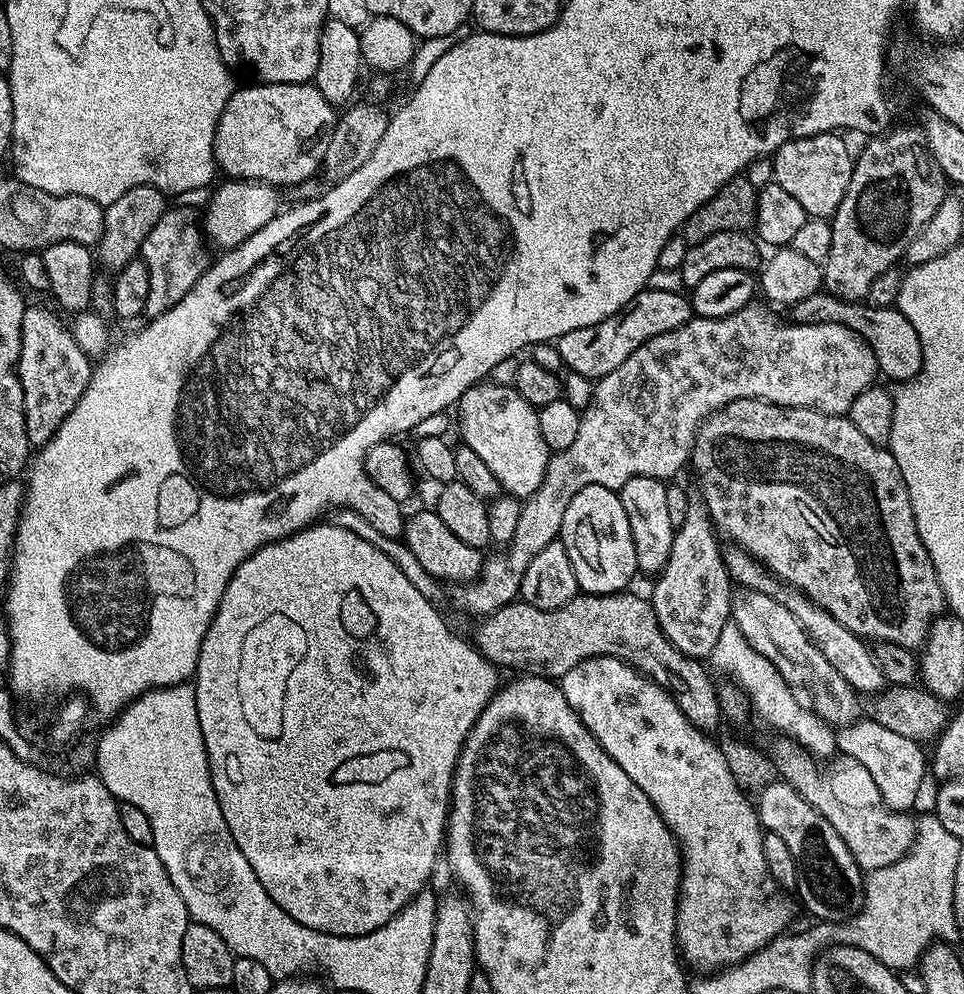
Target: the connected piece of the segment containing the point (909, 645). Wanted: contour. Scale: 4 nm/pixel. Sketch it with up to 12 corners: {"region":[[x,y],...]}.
{"region":[[735,400],[717,529],[868,642],[945,611],[902,470],[847,415]]}

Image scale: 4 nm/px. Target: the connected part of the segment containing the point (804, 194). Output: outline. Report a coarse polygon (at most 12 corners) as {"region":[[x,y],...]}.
{"region":[[834,132],[783,144],[773,181],[810,218],[833,216],[854,156]]}

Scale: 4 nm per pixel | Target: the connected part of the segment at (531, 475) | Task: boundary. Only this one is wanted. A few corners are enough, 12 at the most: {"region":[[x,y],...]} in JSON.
{"region":[[513,385],[462,394],[460,436],[507,495],[542,486],[538,410]]}

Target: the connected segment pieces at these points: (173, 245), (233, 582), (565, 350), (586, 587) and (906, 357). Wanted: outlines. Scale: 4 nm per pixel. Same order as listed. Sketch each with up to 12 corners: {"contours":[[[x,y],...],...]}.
{"contours":[[[169,207],[146,234],[145,317],[166,314],[208,269],[201,217]],[[262,546],[194,677],[266,894],[386,926],[501,683],[382,551]],[[647,287],[555,345],[595,382],[693,316],[684,292]],[[619,495],[570,498],[558,538],[576,586],[623,592],[637,575]],[[827,290],[791,305],[793,324],[841,324],[874,350],[881,377],[922,370],[922,342],[899,308]]]}

